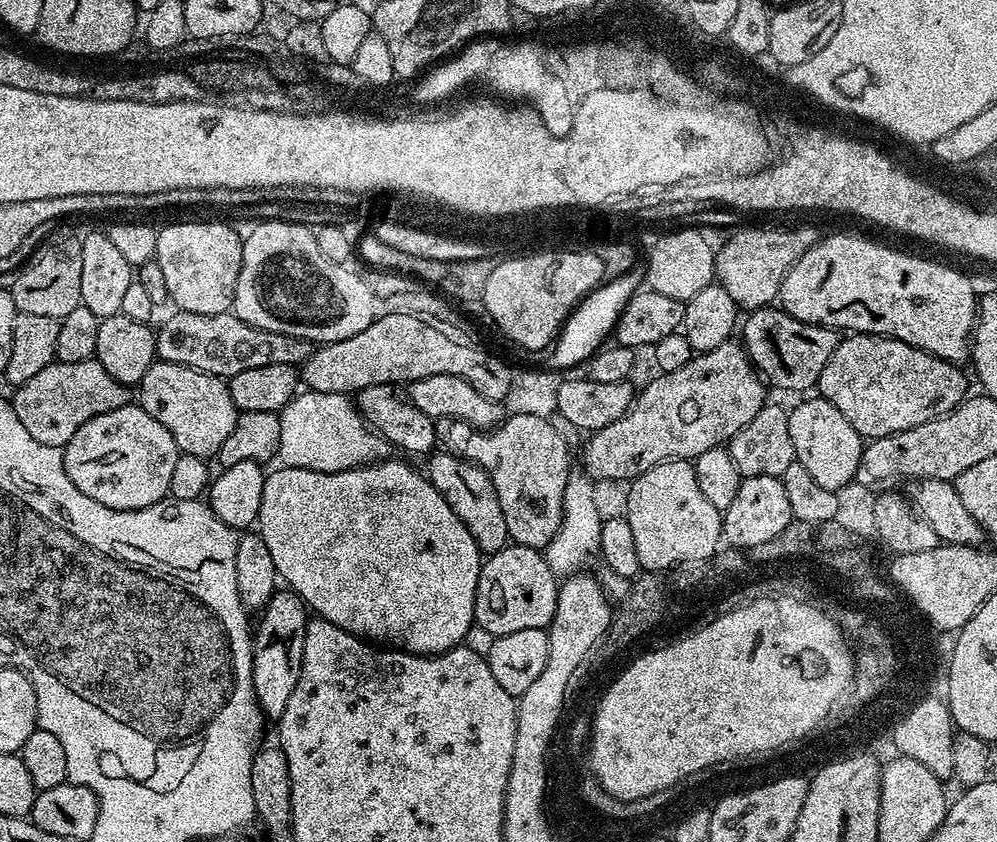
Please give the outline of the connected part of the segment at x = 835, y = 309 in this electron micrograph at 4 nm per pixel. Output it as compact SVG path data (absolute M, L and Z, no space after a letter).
M828 236L825 240L824 237L817 239L813 248L806 250L806 254L802 254L802 258L798 258L792 263L791 270L784 275L784 280L780 283L778 304L791 316L807 324L825 324L827 328L851 330L856 334L889 336L895 340L906 342L923 352L933 352L935 356L940 356L944 360L961 362L960 360L967 361L970 356L970 341L976 327L976 314L978 311L978 291L976 292L970 277L963 276L958 269L951 268L948 264L939 264L938 261L927 260L924 256L911 256L908 252L899 252L896 248L887 248L884 244L875 244L874 241L867 240L864 236Z

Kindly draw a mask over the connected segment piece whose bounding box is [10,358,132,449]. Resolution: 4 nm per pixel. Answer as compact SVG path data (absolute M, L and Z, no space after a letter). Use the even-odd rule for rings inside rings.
M95 358L86 362L56 360L13 392L16 393L11 393L10 399L14 414L18 414L18 422L26 426L30 438L34 438L34 442L59 449L63 449L68 439L78 430L78 426L98 414L120 409L132 400L131 389L106 373L106 368Z

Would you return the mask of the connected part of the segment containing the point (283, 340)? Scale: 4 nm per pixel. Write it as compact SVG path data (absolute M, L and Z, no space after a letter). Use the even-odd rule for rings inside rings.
M179 310L173 313L161 328L155 329L157 357L211 376L230 378L242 374L242 370L258 370L262 366L300 366L314 351L310 340L251 328L231 310L222 314L190 314Z

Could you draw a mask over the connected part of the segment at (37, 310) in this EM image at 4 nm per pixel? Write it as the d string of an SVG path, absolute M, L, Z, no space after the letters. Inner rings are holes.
M56 236L48 240L24 265L10 285L17 309L26 314L42 314L42 318L63 320L70 310L81 307L82 246L81 237Z

